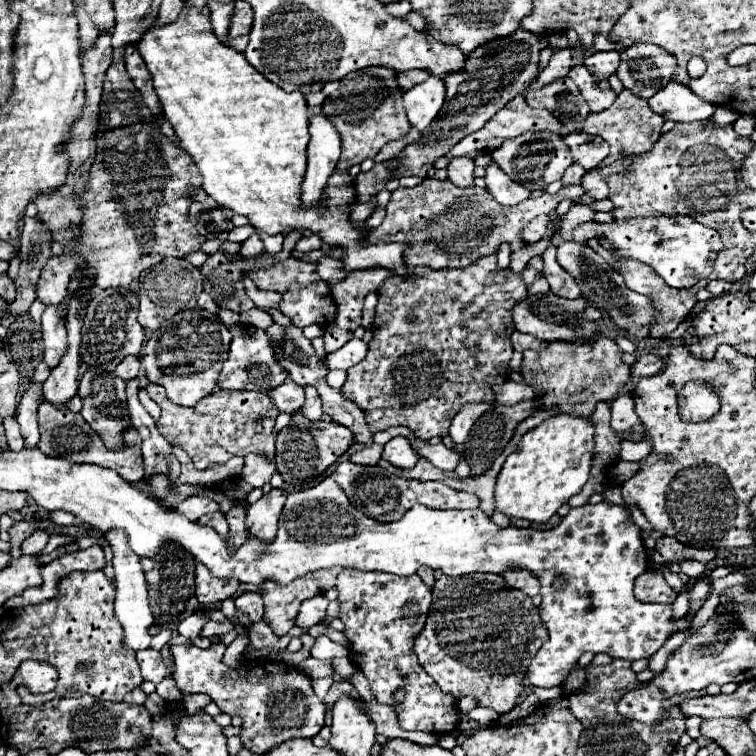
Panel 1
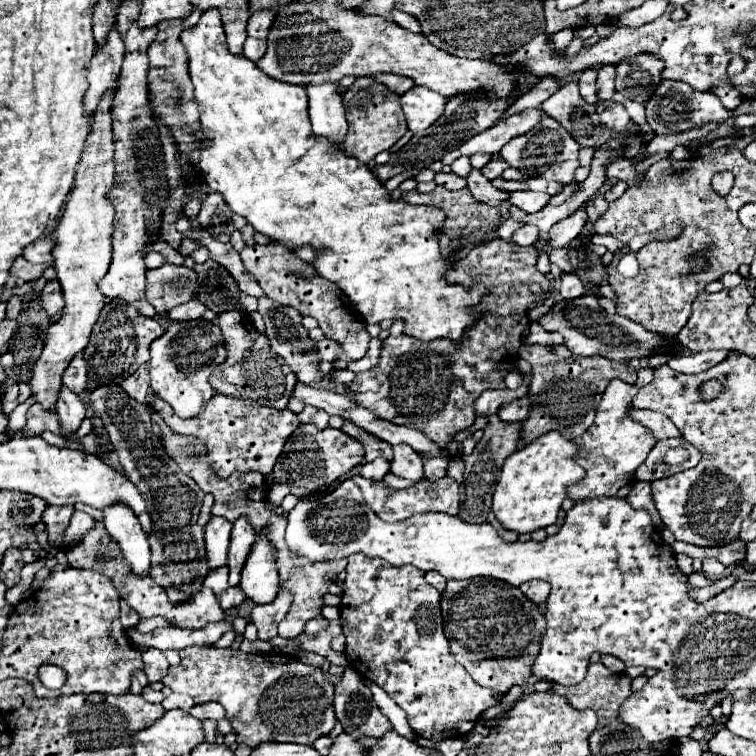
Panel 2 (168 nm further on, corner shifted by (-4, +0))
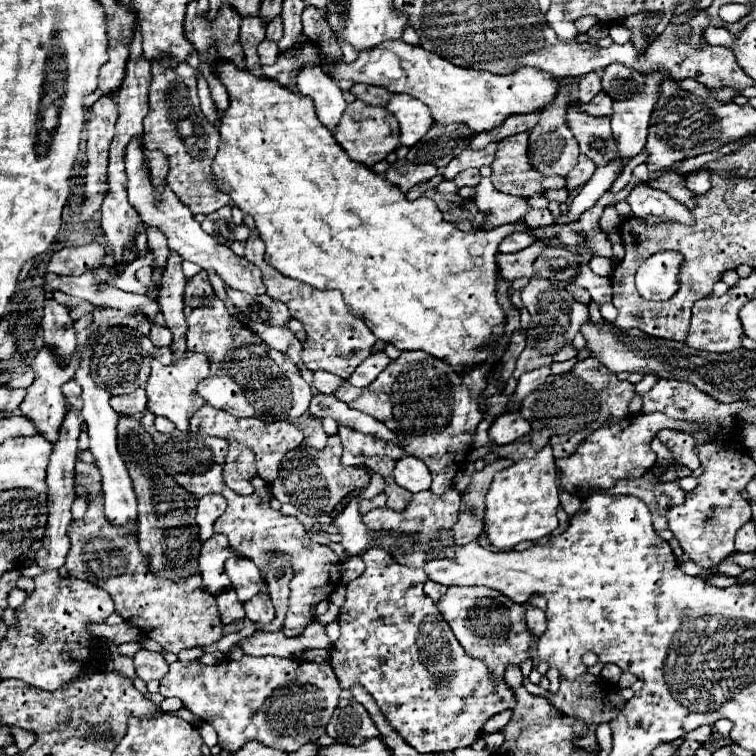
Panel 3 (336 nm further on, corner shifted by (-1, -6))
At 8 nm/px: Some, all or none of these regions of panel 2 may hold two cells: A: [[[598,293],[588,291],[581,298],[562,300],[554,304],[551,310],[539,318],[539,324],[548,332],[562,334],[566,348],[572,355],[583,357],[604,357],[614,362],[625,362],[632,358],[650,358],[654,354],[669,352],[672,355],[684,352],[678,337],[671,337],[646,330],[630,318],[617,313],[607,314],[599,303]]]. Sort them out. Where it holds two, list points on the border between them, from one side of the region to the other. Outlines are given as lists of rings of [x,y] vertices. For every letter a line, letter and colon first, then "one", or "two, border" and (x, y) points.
A: one

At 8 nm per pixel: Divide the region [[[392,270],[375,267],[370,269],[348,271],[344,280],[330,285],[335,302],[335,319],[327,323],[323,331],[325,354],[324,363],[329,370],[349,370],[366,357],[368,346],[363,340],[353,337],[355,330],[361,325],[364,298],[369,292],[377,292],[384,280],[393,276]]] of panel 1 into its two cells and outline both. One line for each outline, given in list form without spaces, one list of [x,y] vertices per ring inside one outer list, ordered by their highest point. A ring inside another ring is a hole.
[[[375,267],[370,269],[348,271],[344,280],[330,285],[330,291],[335,302],[335,319],[327,323],[323,331],[324,348],[327,352],[335,352],[342,348],[354,336],[355,330],[361,325],[364,298],[369,292],[377,292],[384,280],[393,276],[392,270]]]
[[[353,337],[345,342],[342,348],[338,348],[335,352],[327,352],[323,360],[329,370],[347,371],[364,360],[367,350],[368,346],[363,340]]]

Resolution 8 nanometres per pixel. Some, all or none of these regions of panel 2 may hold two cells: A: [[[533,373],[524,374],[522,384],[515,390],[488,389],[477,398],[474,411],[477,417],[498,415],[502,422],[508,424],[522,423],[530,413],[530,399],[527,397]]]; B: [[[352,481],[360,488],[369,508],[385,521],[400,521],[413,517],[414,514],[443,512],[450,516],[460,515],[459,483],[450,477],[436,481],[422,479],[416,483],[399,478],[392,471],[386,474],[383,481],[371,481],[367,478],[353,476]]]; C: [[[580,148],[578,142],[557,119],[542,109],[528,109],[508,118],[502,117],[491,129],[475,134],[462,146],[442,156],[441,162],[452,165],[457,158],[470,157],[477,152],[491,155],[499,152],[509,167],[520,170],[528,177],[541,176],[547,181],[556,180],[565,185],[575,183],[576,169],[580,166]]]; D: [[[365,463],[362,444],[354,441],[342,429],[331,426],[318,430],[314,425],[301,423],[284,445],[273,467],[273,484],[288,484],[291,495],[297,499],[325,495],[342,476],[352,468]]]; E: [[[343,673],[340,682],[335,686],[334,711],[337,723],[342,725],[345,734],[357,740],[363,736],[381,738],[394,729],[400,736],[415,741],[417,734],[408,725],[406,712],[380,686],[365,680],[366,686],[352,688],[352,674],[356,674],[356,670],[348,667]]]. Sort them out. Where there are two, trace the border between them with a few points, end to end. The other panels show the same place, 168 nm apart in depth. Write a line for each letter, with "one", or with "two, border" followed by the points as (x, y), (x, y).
A: two, border (526, 397), (519, 397), (516, 400), (505, 403), (497, 413)
B: two, border (383, 481), (387, 487), (393, 490), (403, 489), (412, 485)
C: two, border (542, 110), (537, 123), (528, 131), (510, 139), (499, 150), (499, 153)
D: one
E: two, border (366, 685), (373, 701), (393, 728)

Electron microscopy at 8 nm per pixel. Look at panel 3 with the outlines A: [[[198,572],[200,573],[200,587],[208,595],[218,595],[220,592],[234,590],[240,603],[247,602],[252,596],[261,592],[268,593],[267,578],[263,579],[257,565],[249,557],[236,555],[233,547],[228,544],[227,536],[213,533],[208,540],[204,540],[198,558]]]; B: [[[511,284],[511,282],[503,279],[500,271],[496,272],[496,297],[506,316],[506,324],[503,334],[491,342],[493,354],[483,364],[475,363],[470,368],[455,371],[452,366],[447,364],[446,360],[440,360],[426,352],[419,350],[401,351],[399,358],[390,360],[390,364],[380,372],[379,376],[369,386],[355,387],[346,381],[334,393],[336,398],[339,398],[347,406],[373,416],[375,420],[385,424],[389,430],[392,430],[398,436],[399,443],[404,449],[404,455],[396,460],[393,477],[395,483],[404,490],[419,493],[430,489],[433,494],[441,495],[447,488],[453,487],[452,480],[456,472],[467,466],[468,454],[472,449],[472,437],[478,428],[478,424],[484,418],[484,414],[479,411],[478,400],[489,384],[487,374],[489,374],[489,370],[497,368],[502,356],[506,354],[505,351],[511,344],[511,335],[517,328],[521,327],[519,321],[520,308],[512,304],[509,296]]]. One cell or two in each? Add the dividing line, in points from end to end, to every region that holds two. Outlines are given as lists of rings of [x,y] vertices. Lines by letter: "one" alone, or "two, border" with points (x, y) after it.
A: two, border (234, 554), (224, 563), (224, 570), (231, 589)
B: two, border (404, 454), (414, 455), (426, 466), (431, 477), (430, 488)

